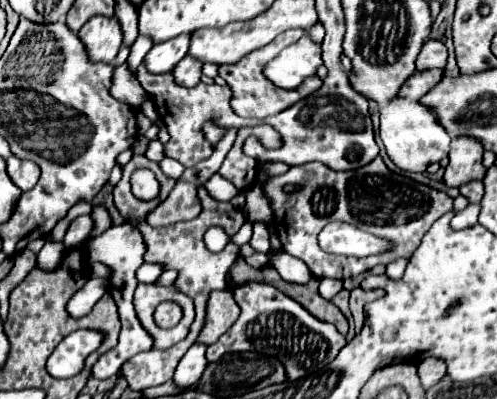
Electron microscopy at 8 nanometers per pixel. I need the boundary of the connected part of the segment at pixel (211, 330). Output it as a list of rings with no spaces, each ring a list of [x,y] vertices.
[[[212,291],[206,305],[206,323],[196,339],[196,343],[212,345],[222,333],[234,325],[240,315],[240,307],[230,291]]]

